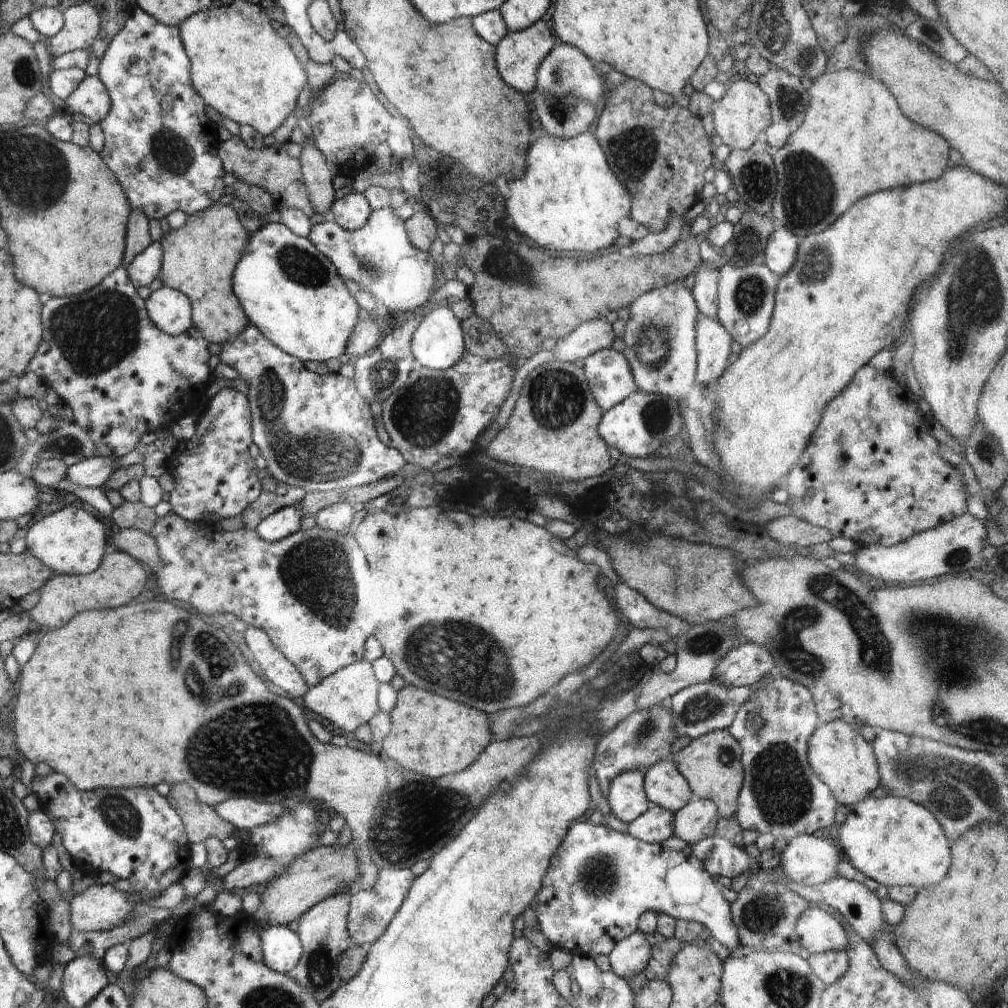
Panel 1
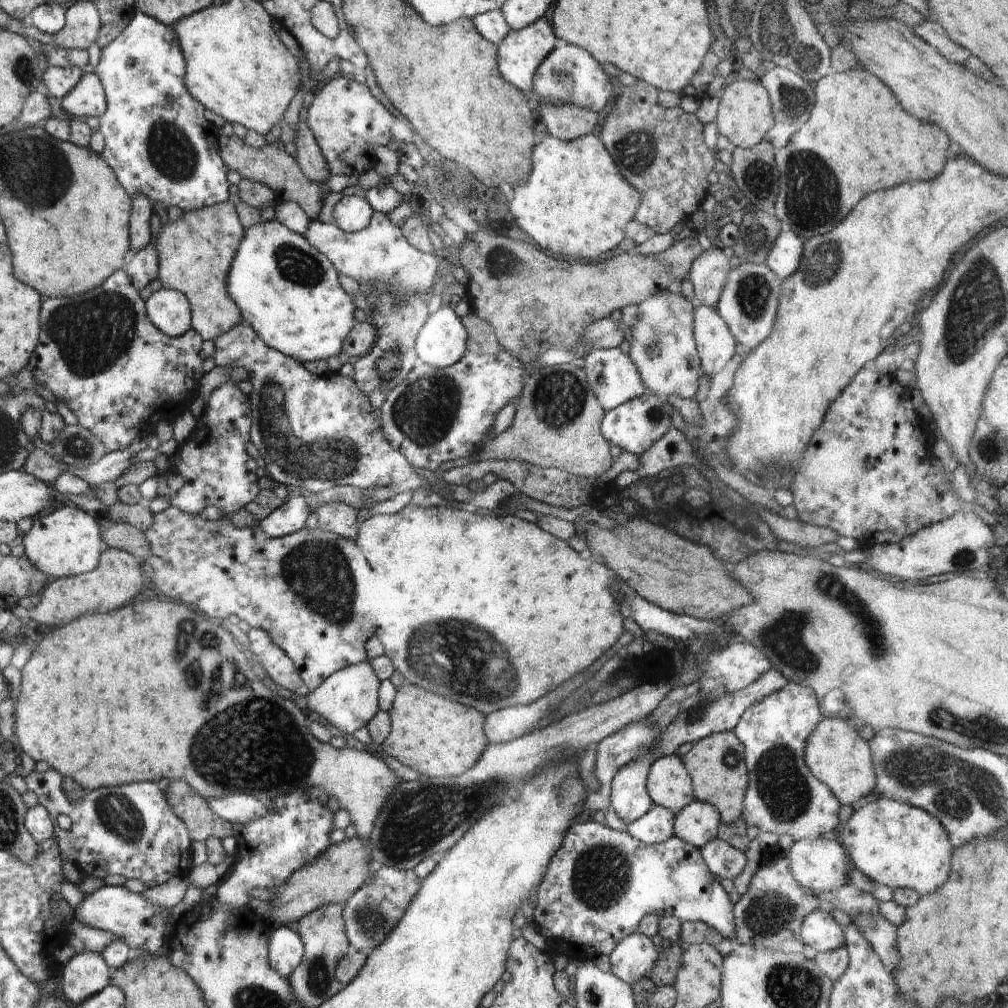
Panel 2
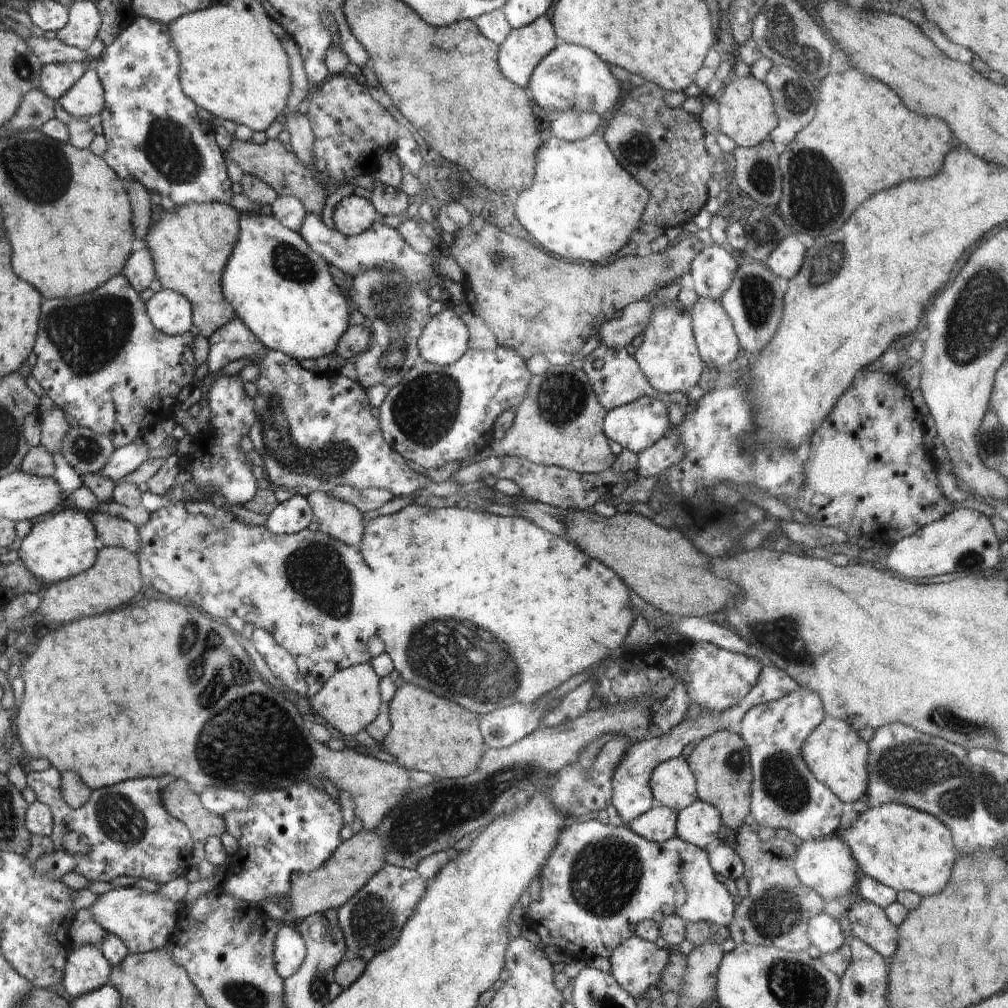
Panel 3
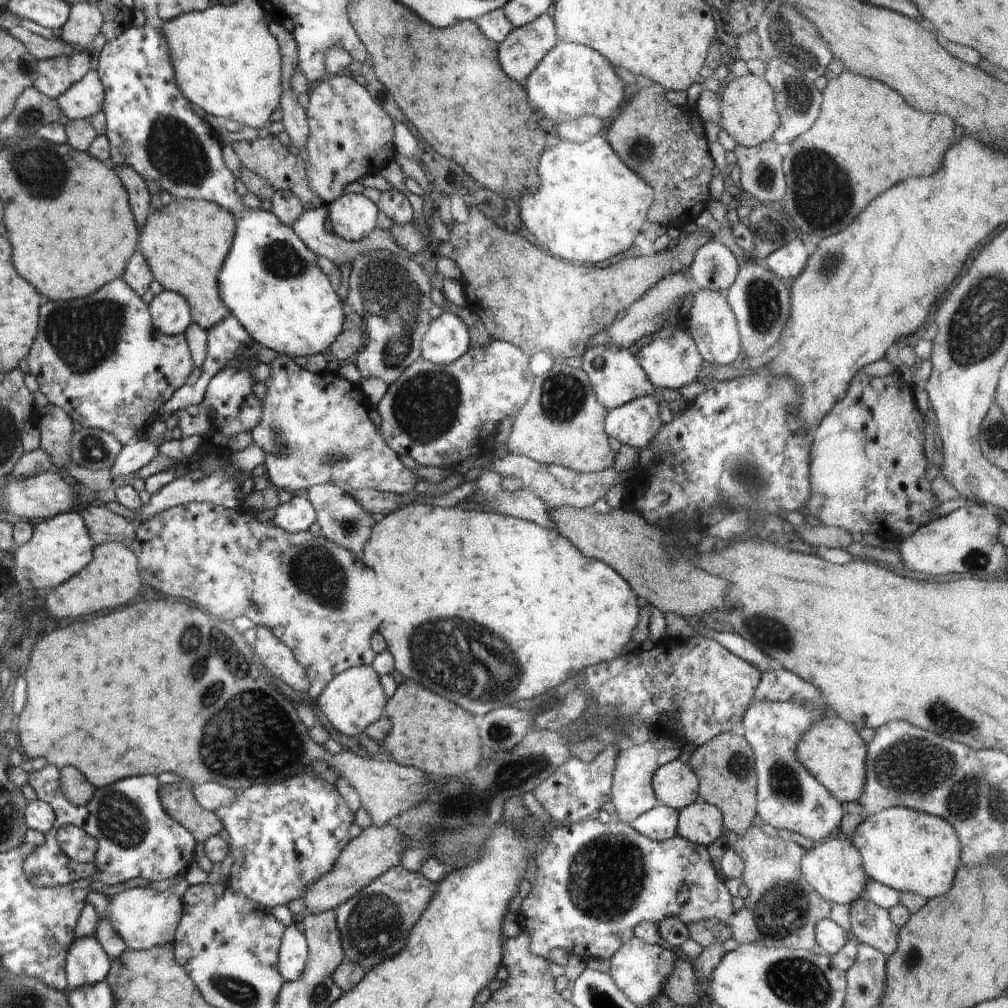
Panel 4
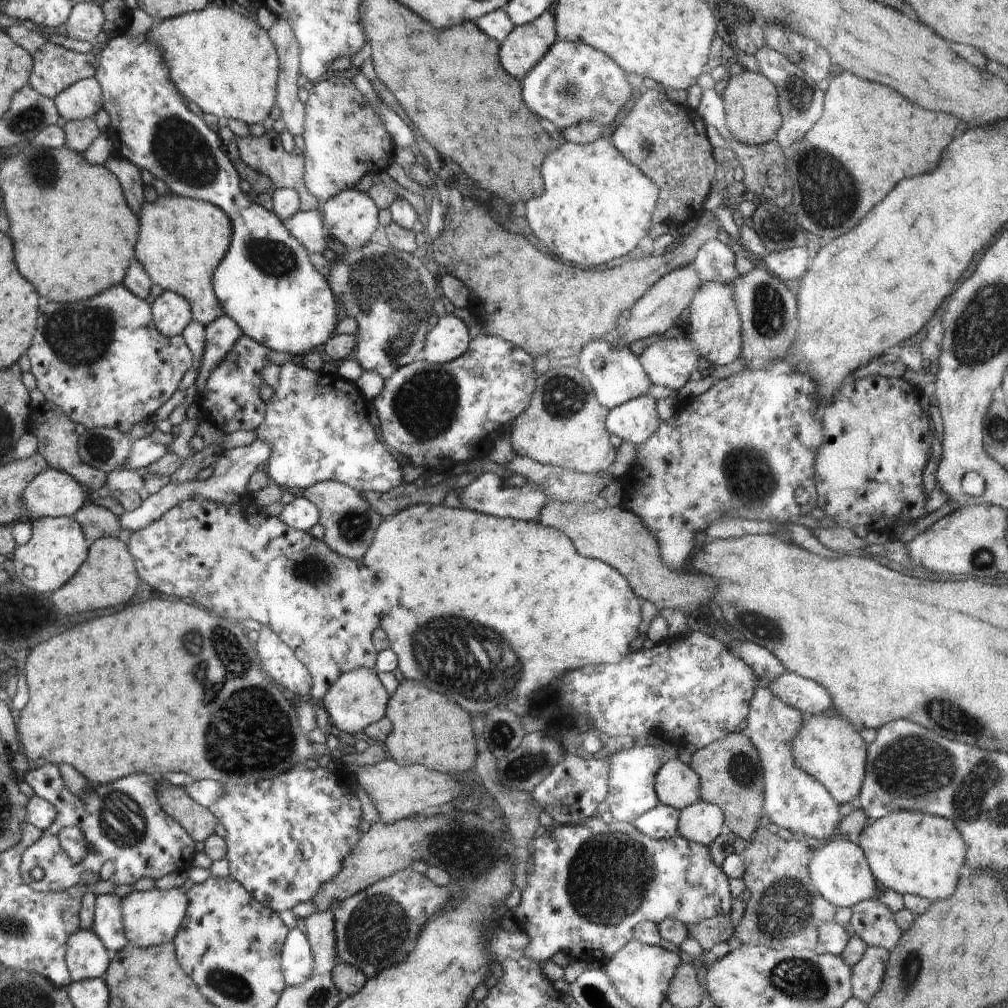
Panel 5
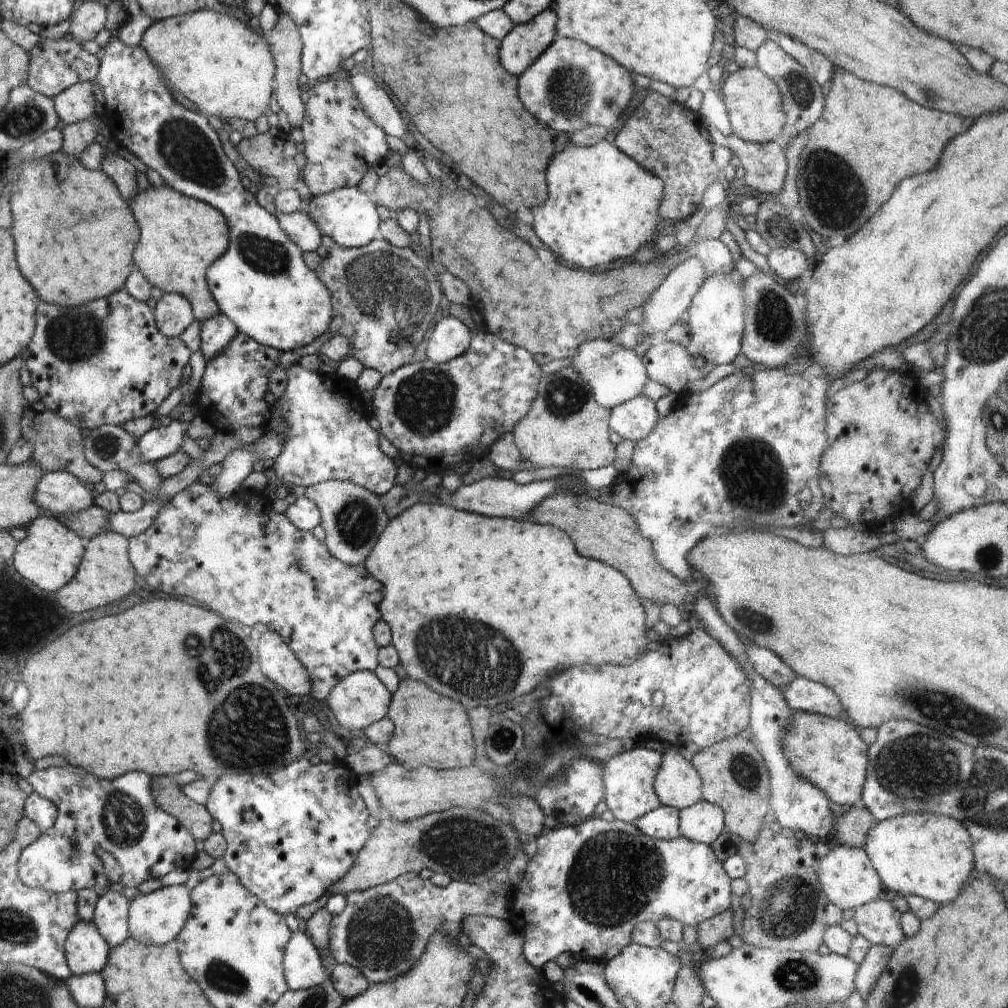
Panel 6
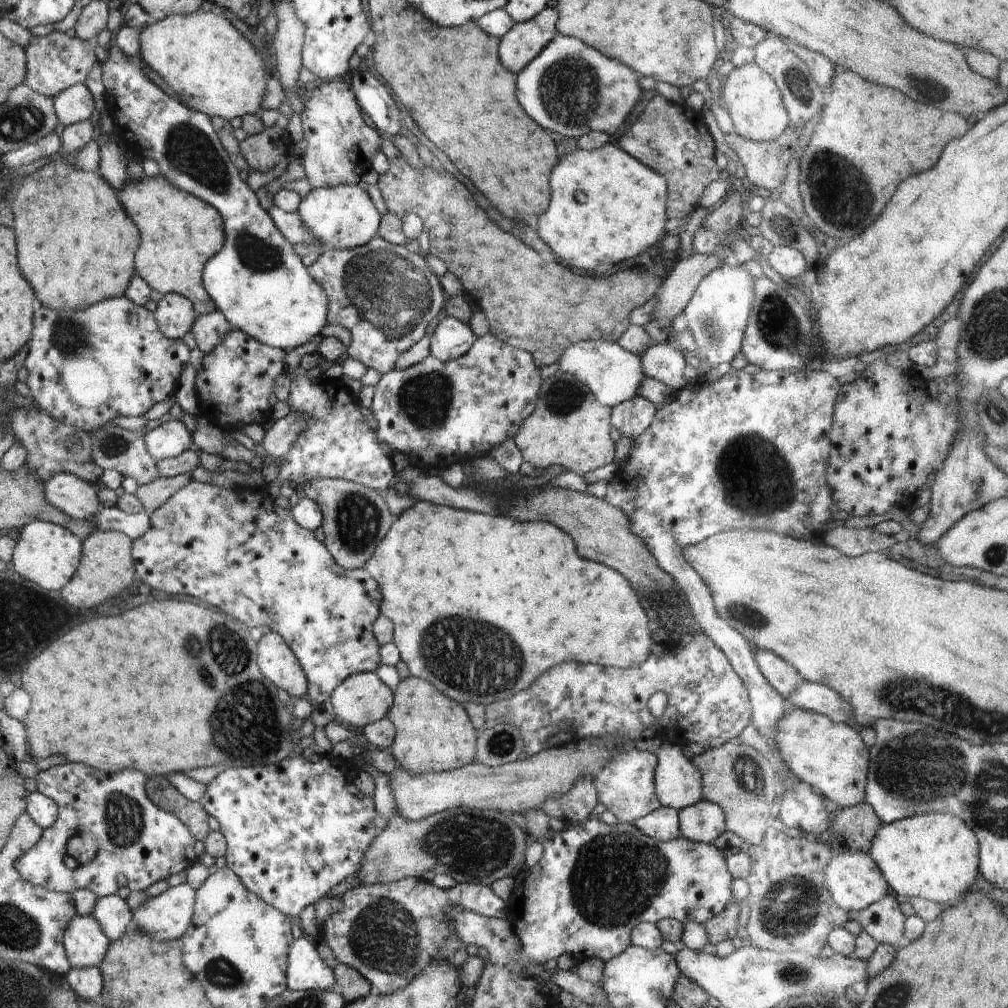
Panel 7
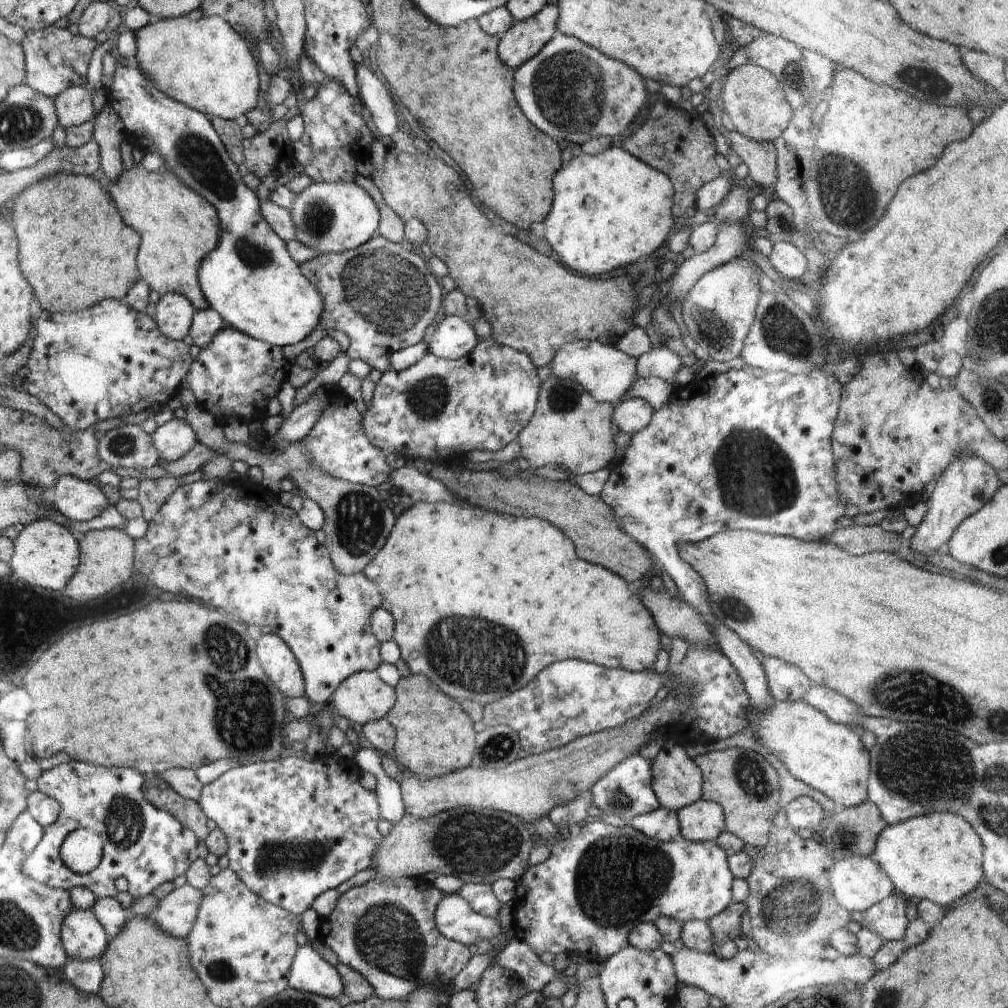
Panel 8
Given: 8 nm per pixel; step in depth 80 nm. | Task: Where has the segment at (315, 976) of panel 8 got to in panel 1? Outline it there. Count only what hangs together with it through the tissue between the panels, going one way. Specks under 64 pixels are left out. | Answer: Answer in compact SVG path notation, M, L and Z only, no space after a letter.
M252 918L247 920L246 926L254 928L261 937L259 946L265 964L275 972L292 974L303 952L296 932L288 925L258 926Z

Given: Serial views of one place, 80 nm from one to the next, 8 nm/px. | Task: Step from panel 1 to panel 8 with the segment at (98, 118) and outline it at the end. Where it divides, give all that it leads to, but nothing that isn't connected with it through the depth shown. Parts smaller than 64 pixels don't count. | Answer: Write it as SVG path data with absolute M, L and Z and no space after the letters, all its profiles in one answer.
M84 85L62 91L55 98L55 111L59 124L64 128L77 127L79 124L92 121L96 116L92 106L92 94Z

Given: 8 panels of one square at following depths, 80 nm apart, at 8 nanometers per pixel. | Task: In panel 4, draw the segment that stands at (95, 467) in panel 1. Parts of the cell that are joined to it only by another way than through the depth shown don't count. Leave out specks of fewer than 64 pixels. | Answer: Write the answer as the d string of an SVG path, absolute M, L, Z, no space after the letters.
M147 438L124 444L124 448L109 471L112 478L118 475L132 474L146 466L157 454L158 447Z

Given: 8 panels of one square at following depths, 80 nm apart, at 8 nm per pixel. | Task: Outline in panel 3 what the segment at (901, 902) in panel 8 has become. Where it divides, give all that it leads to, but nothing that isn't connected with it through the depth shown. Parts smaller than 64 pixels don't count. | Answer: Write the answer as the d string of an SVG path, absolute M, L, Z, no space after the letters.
M859 899L849 904L847 916L854 937L890 961L897 951L899 934L897 926L890 922L884 909L870 901Z

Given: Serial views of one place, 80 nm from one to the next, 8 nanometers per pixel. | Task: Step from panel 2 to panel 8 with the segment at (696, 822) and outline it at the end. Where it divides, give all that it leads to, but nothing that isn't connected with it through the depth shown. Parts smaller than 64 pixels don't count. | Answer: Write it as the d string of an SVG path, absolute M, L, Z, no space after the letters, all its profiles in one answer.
M700 797L677 813L681 828L680 837L686 840L701 843L715 841L725 830L725 812L717 802Z

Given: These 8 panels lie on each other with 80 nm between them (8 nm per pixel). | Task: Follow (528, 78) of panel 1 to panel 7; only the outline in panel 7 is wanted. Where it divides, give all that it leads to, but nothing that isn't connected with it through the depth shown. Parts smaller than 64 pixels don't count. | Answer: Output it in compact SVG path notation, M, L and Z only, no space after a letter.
M546 6L533 19L523 23L515 22L514 26L500 39L500 62L504 64L504 68L518 74L531 60L534 60L557 35L555 26L558 19L558 9Z

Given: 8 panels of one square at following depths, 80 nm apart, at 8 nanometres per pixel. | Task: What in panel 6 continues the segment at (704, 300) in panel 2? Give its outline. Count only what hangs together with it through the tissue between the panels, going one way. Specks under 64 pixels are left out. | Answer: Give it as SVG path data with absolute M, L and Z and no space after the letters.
M719 236L704 237L696 244L696 256L705 264L707 276L712 273L729 273L734 270L730 250Z

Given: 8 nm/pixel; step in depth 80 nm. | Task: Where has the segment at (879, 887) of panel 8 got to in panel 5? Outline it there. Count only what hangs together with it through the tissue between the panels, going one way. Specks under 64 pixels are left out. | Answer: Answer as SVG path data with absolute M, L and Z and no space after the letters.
M832 840L816 848L808 870L814 888L835 907L853 907L860 901L878 896L879 884L870 870L864 851L855 842Z

